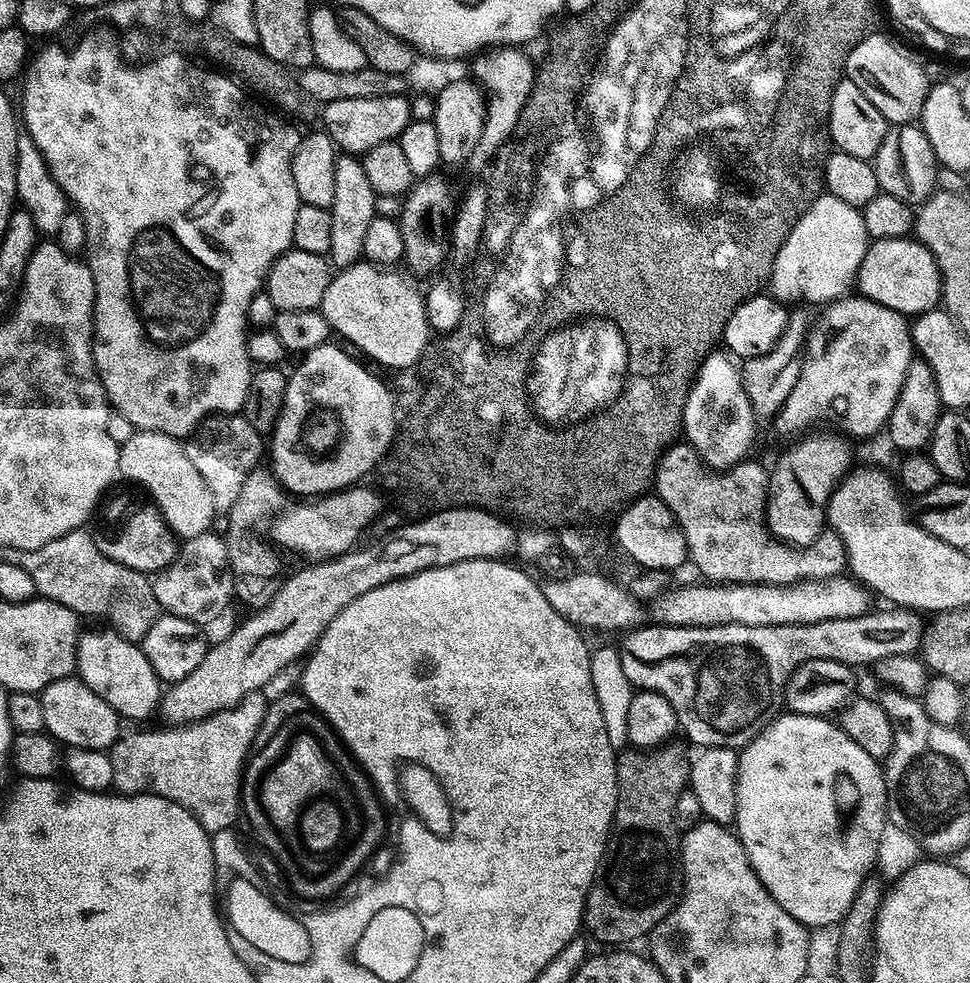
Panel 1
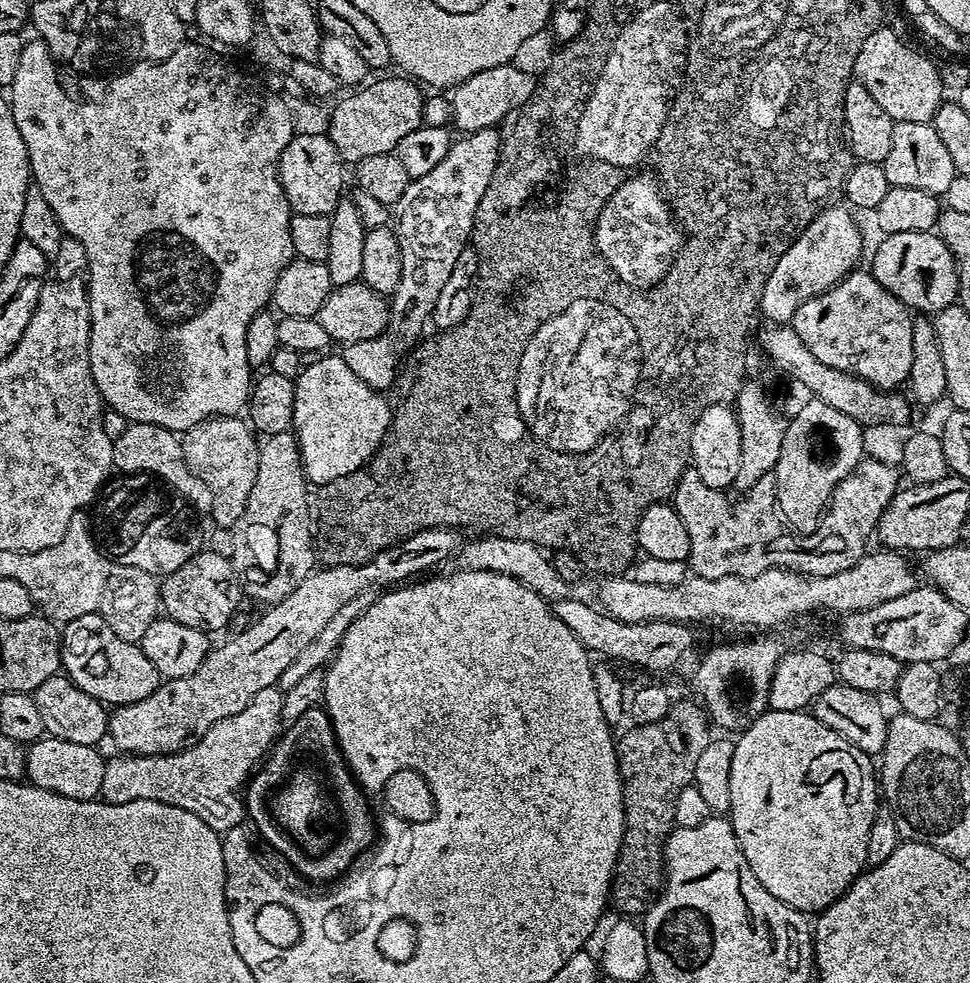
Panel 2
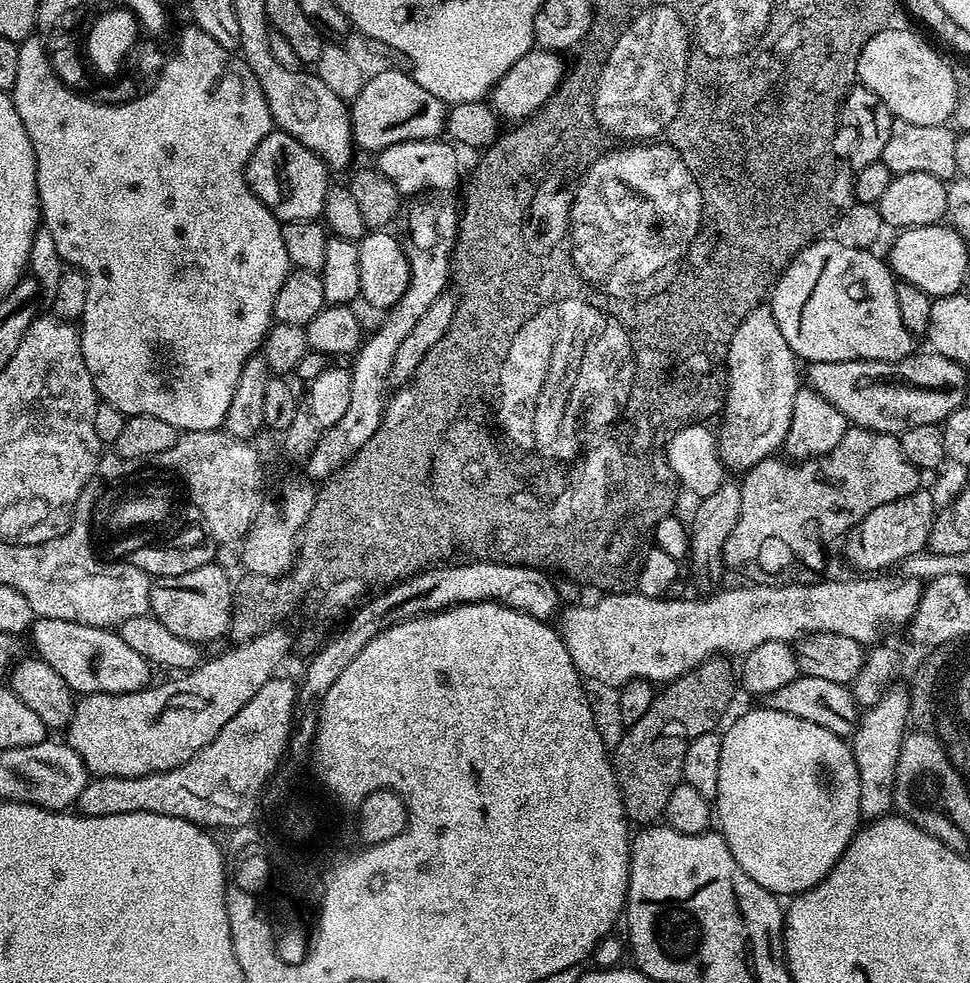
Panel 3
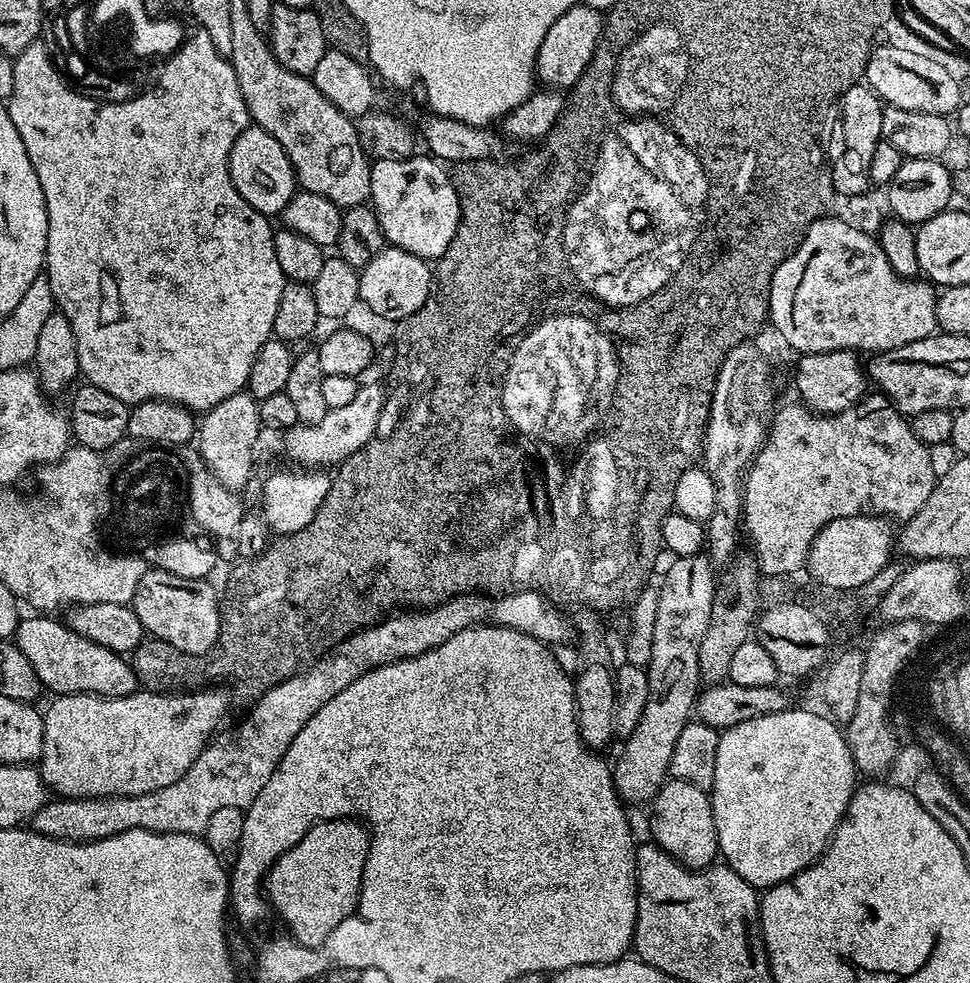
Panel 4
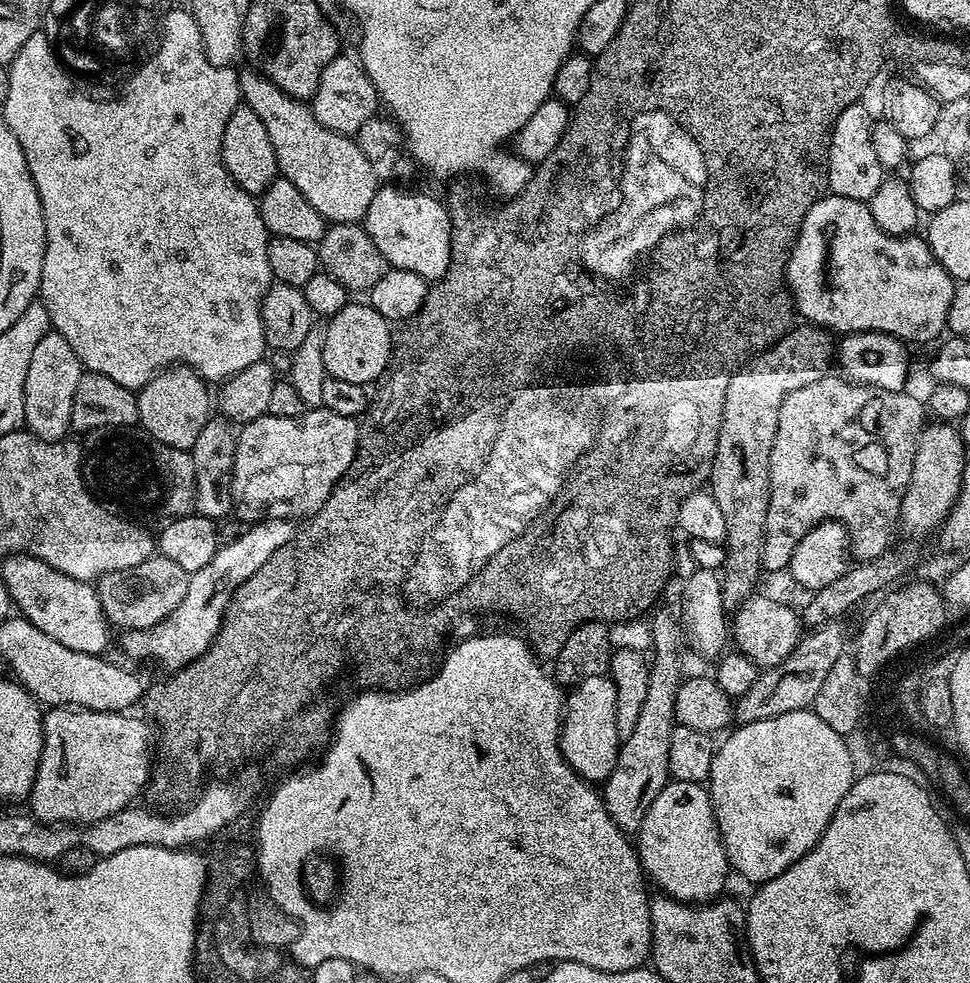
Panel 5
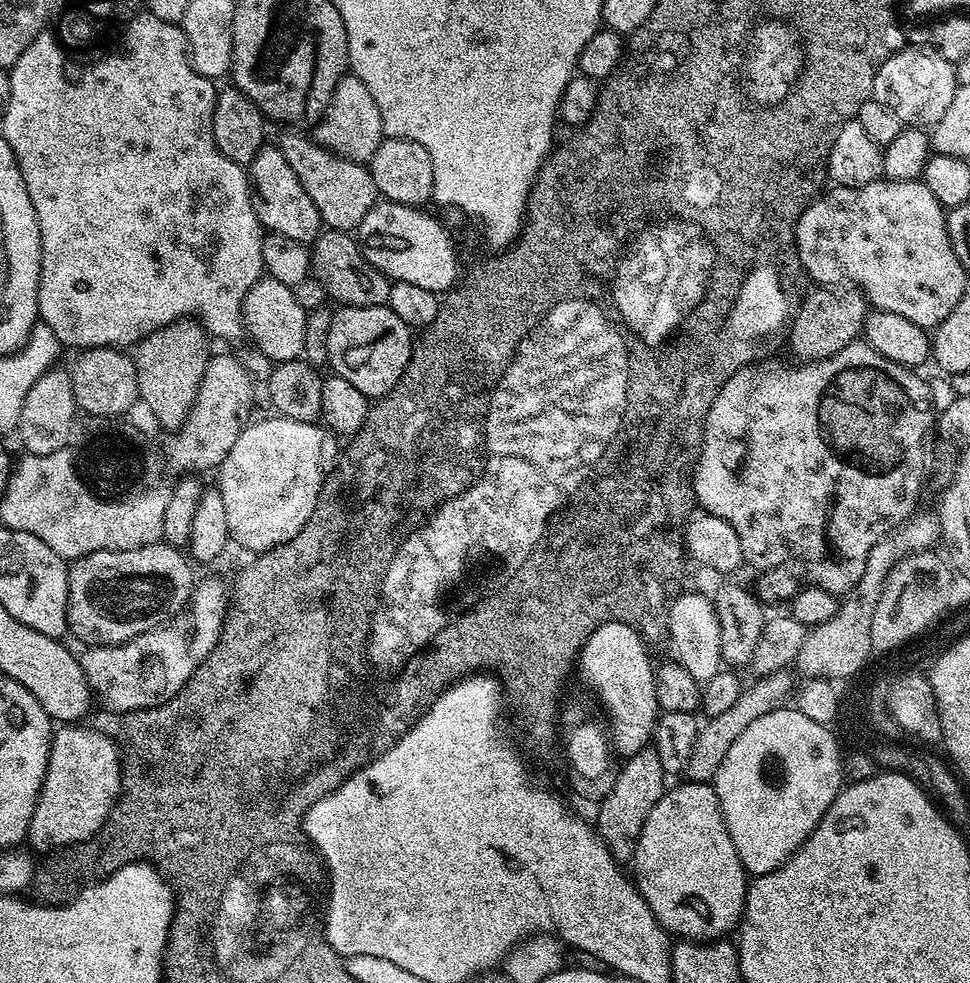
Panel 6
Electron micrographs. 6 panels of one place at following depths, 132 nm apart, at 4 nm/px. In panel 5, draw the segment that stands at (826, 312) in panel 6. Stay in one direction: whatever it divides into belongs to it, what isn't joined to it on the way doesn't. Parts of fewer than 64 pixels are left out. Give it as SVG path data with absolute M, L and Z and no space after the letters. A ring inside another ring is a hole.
M793 327L772 347L756 353L732 375L730 386L726 389L722 426L718 430L718 446L708 475L708 484L714 502L718 502L718 510L722 510L722 518L726 522L726 534L722 541L725 563L721 588L724 606L728 610L739 608L744 600L753 595L757 589L756 582L759 576L762 576L766 514L770 510L770 450L774 446L774 434L778 434L778 410L782 410L782 402L786 402L786 398L794 394L794 390L802 390L802 386L810 386L810 382L818 382L822 377L829 375L831 368L828 367L831 364L833 367L834 364L834 340L831 340L833 337L823 328L803 327Z

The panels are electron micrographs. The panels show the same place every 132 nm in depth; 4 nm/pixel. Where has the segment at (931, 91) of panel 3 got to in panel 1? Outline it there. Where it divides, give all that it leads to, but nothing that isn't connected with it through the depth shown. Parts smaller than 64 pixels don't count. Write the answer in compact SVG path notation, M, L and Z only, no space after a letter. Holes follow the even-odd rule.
M869 34L854 46L850 58L846 58L844 74L850 82L854 82L854 86L858 86L858 90L862 90L862 94L866 94L866 98L870 98L870 102L874 102L874 106L878 106L889 125L895 126L920 119L930 87L921 65L920 60L911 60L894 41Z

